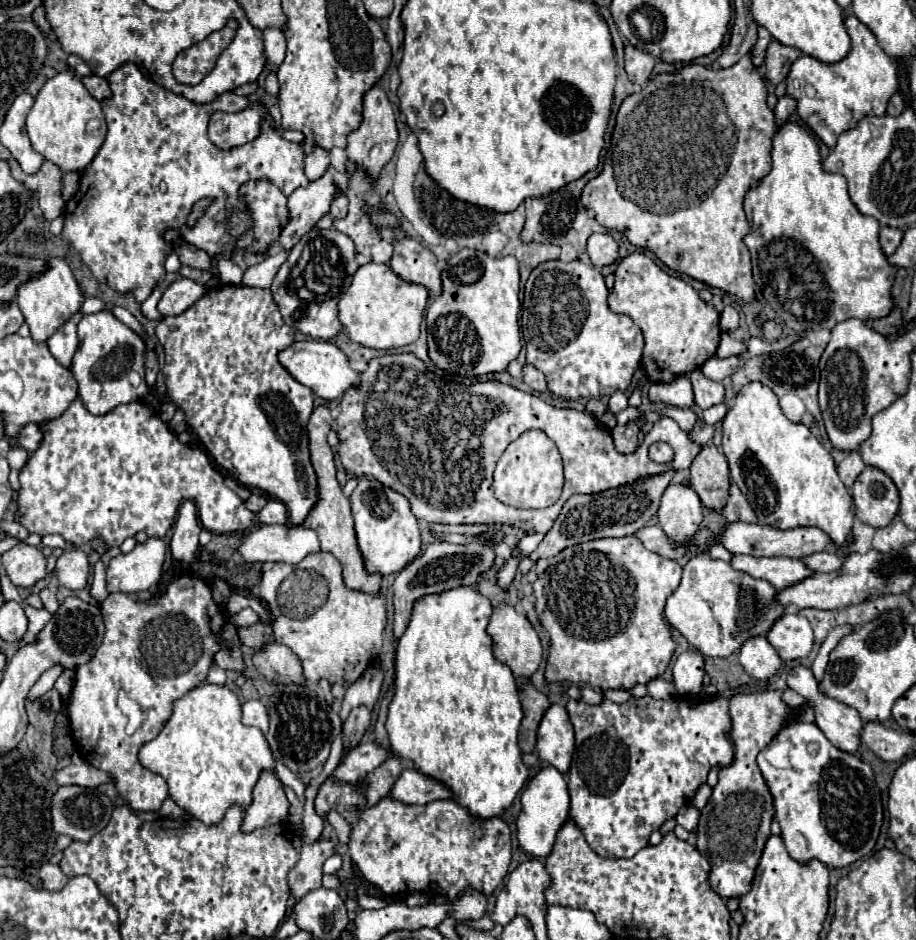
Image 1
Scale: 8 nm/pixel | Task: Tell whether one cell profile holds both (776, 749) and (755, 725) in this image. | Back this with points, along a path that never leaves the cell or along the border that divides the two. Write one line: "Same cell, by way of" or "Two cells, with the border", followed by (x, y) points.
Two cells, with the border (768, 788), (756, 763), (756, 757), (772, 741), (776, 733), (784, 725), (787, 725), (787, 722), (793, 720)

